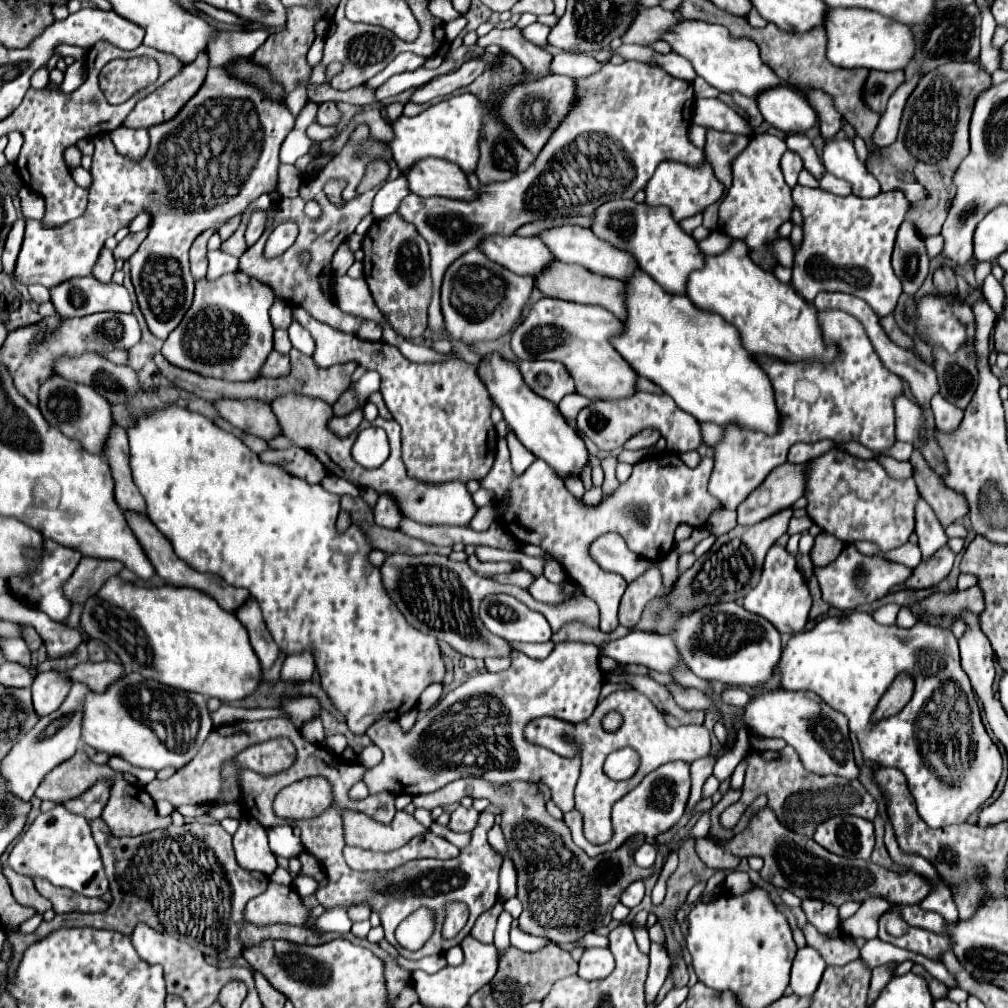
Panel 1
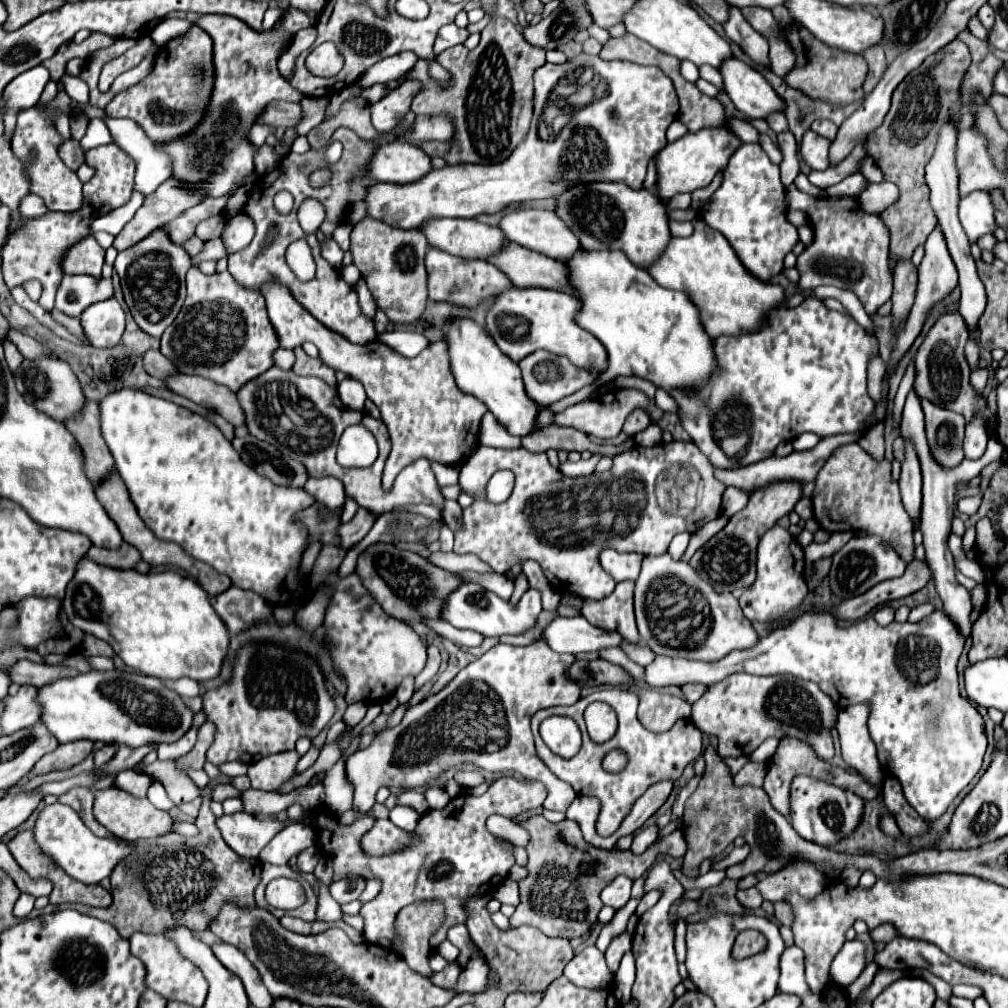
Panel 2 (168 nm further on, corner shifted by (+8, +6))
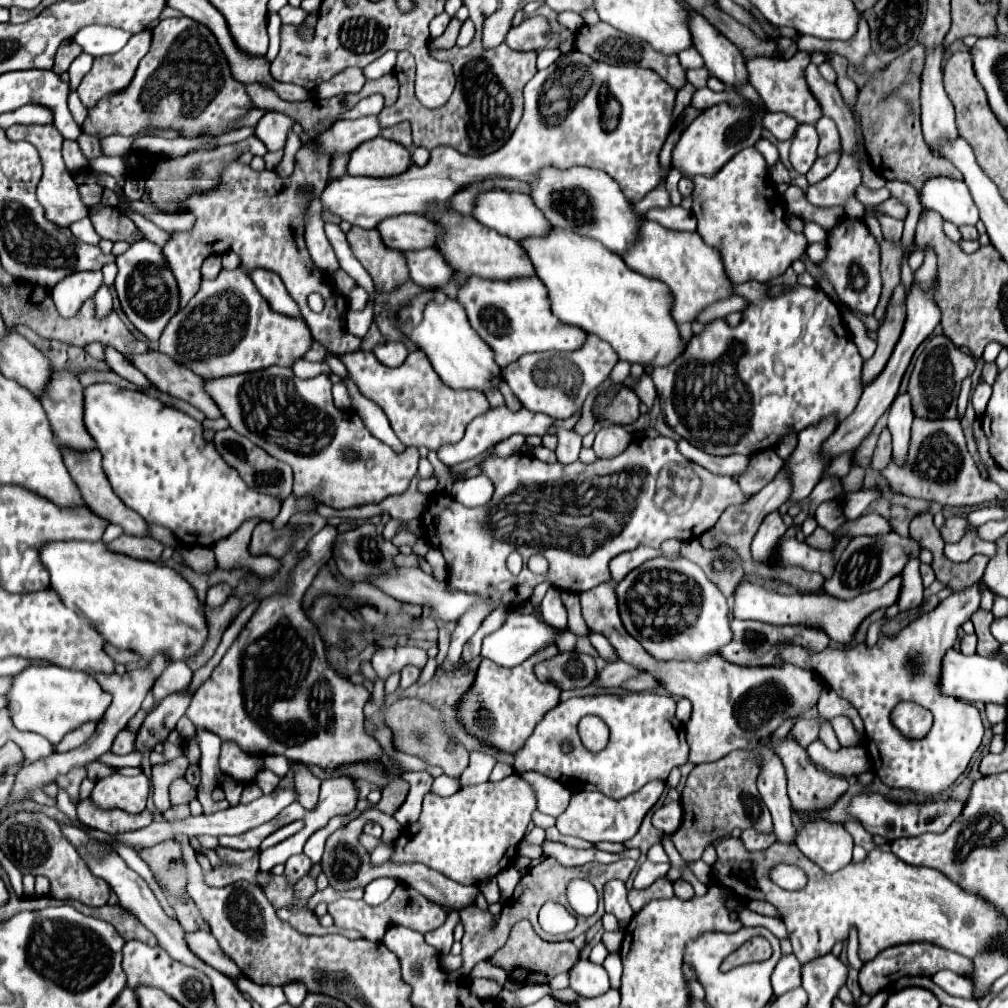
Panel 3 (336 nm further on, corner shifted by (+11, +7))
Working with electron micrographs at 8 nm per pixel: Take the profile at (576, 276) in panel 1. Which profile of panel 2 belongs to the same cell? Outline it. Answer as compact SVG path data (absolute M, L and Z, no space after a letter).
M509 242L487 262L507 274L511 284L517 288L551 288L571 294L567 270L563 268L561 260L547 258L539 252L527 250L525 246Z

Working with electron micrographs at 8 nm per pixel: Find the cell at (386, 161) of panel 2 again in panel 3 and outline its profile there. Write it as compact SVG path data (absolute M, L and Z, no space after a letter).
M384 137L370 139L350 153L348 173L366 177L392 177L404 173L412 165L410 151Z

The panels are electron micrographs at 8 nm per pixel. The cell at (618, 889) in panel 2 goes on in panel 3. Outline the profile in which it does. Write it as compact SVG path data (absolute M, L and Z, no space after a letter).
M612 879L612 881L608 881L604 885L604 905L606 905L606 913L616 915L616 919L618 921L624 921L624 923L628 923L634 917L634 911L628 905L626 895L628 895L626 885L620 879Z

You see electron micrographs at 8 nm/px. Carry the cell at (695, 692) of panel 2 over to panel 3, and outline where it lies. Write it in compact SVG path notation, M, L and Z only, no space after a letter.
M642 673L640 677L634 677L632 681L628 681L628 685L624 685L624 689L628 691L654 691L658 687L662 687L662 683L650 673Z

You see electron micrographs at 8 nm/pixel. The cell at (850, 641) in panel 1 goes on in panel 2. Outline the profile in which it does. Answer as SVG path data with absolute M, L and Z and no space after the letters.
M935 610L933 614L929 614L929 618L923 618L915 624L891 622L889 626L879 626L869 616L851 624L849 628L839 628L831 614L807 612L791 626L773 630L769 636L761 638L751 650L735 650L719 662L695 662L685 658L657 656L649 666L645 666L645 684L653 688L687 682L699 682L709 686L735 672L749 672L759 676L791 674L795 678L815 682L825 694L831 696L835 704L873 704L871 734L883 770L899 780L905 800L917 810L919 816L939 818L955 800L955 796L975 778L983 764L987 748L983 716L959 692L957 660L963 648L963 634L955 630L951 618L947 618L947 614L943 614L941 610Z

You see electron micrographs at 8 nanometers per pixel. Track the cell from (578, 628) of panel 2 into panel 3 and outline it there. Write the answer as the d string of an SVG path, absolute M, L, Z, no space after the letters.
M512 613L508 615L506 623L494 631L492 635L488 635L482 643L482 657L488 657L492 661L496 661L502 667L514 667L520 665L522 661L526 661L528 657L532 657L534 653L542 651L548 645L556 645L556 641L564 635L566 629L558 629L542 619L536 619L534 615L520 615L520 613Z

